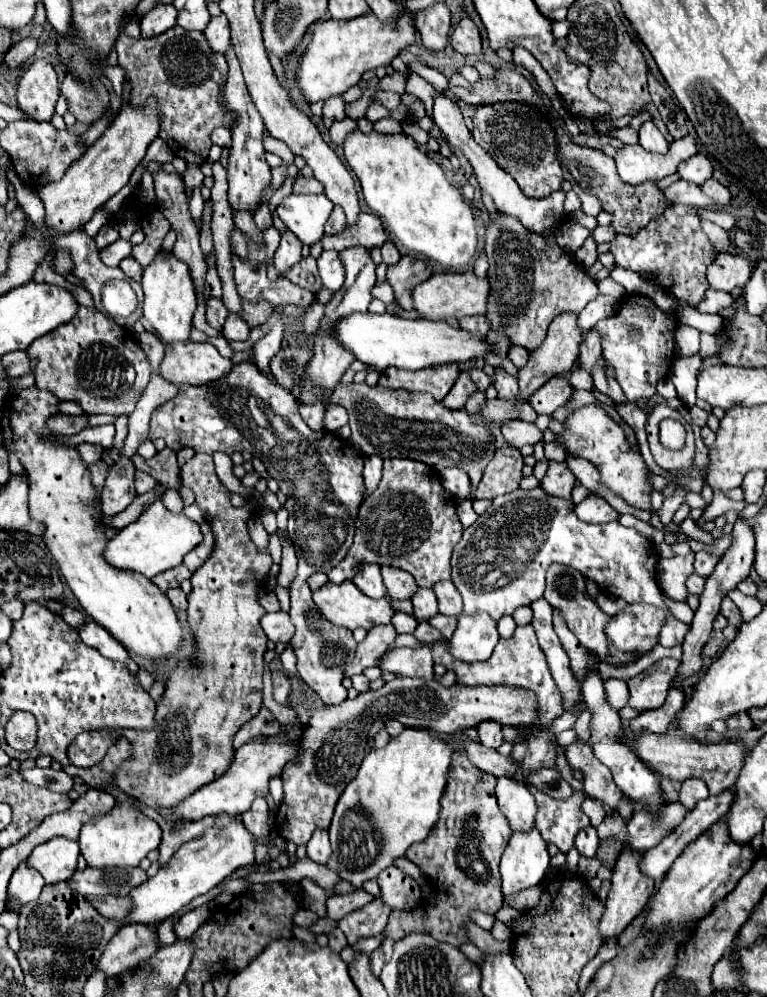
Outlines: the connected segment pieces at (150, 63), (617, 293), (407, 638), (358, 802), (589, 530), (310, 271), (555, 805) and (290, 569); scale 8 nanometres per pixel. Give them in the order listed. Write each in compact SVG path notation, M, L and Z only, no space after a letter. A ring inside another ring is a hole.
M174 26L168 32L154 36L154 38L132 38L126 34L120 34L116 40L116 52L118 52L118 64L126 68L128 78L132 82L132 96L130 104L142 106L142 102L148 98L148 94L156 96L158 108L162 110L162 126L160 126L160 138L170 146L174 156L180 156L186 160L188 170L182 174L186 196L192 198L192 190L196 186L202 186L204 174L200 174L198 164L206 162L208 150L210 150L210 132L216 126L232 126L232 114L226 112L222 106L222 86L226 82L228 64L224 54L216 54L212 48L208 48L208 40L198 30L184 30L182 26Z
M611 277L598 281L597 286L600 293L616 299L621 299L626 294L625 288Z
M398 634L396 640L394 640L394 644L390 644L390 650L394 650L394 648L402 648L402 646L412 648L412 646L418 646L418 644L420 644L420 642L418 642L412 634Z
M404 728L404 732L392 738L384 748L370 750L360 764L356 778L346 786L336 804L336 812L328 828L332 844L332 858L328 868L338 872L340 878L352 882L354 886L362 886L362 882L376 878L384 868L392 866L398 856L404 856L412 844L422 842L438 820L440 798L448 784L452 754L454 750L446 740L440 740L430 730L418 728Z
M542 488L516 490L494 498L492 506L464 530L462 540L452 552L452 582L462 594L462 614L486 612L494 622L504 614L512 614L520 606L528 606L542 598L546 570L554 562L568 562L574 570L594 580L604 592L624 598L628 604L644 602L664 610L666 620L658 634L660 646L682 644L688 624L676 620L664 602L656 582L658 552L654 544L636 528L626 528L618 522L586 524L574 514L574 506L566 500L548 496ZM482 538L506 538L504 544L480 548Z
M306 256L298 262L296 268L292 268L292 272L286 274L286 278L294 284L300 284L302 288L310 290L310 292L318 292L322 288L318 270L316 270L316 258L314 256Z
M531 784L526 786L532 792L538 806L536 828L542 832L548 844L556 844L558 850L566 854L574 846L576 834L590 824L590 818L581 809L585 795L575 791L570 800L556 800Z
M280 536L282 542L282 562L280 562L280 574L278 574L278 584L288 588L292 578L296 576L296 550L292 546L292 542L286 536Z

